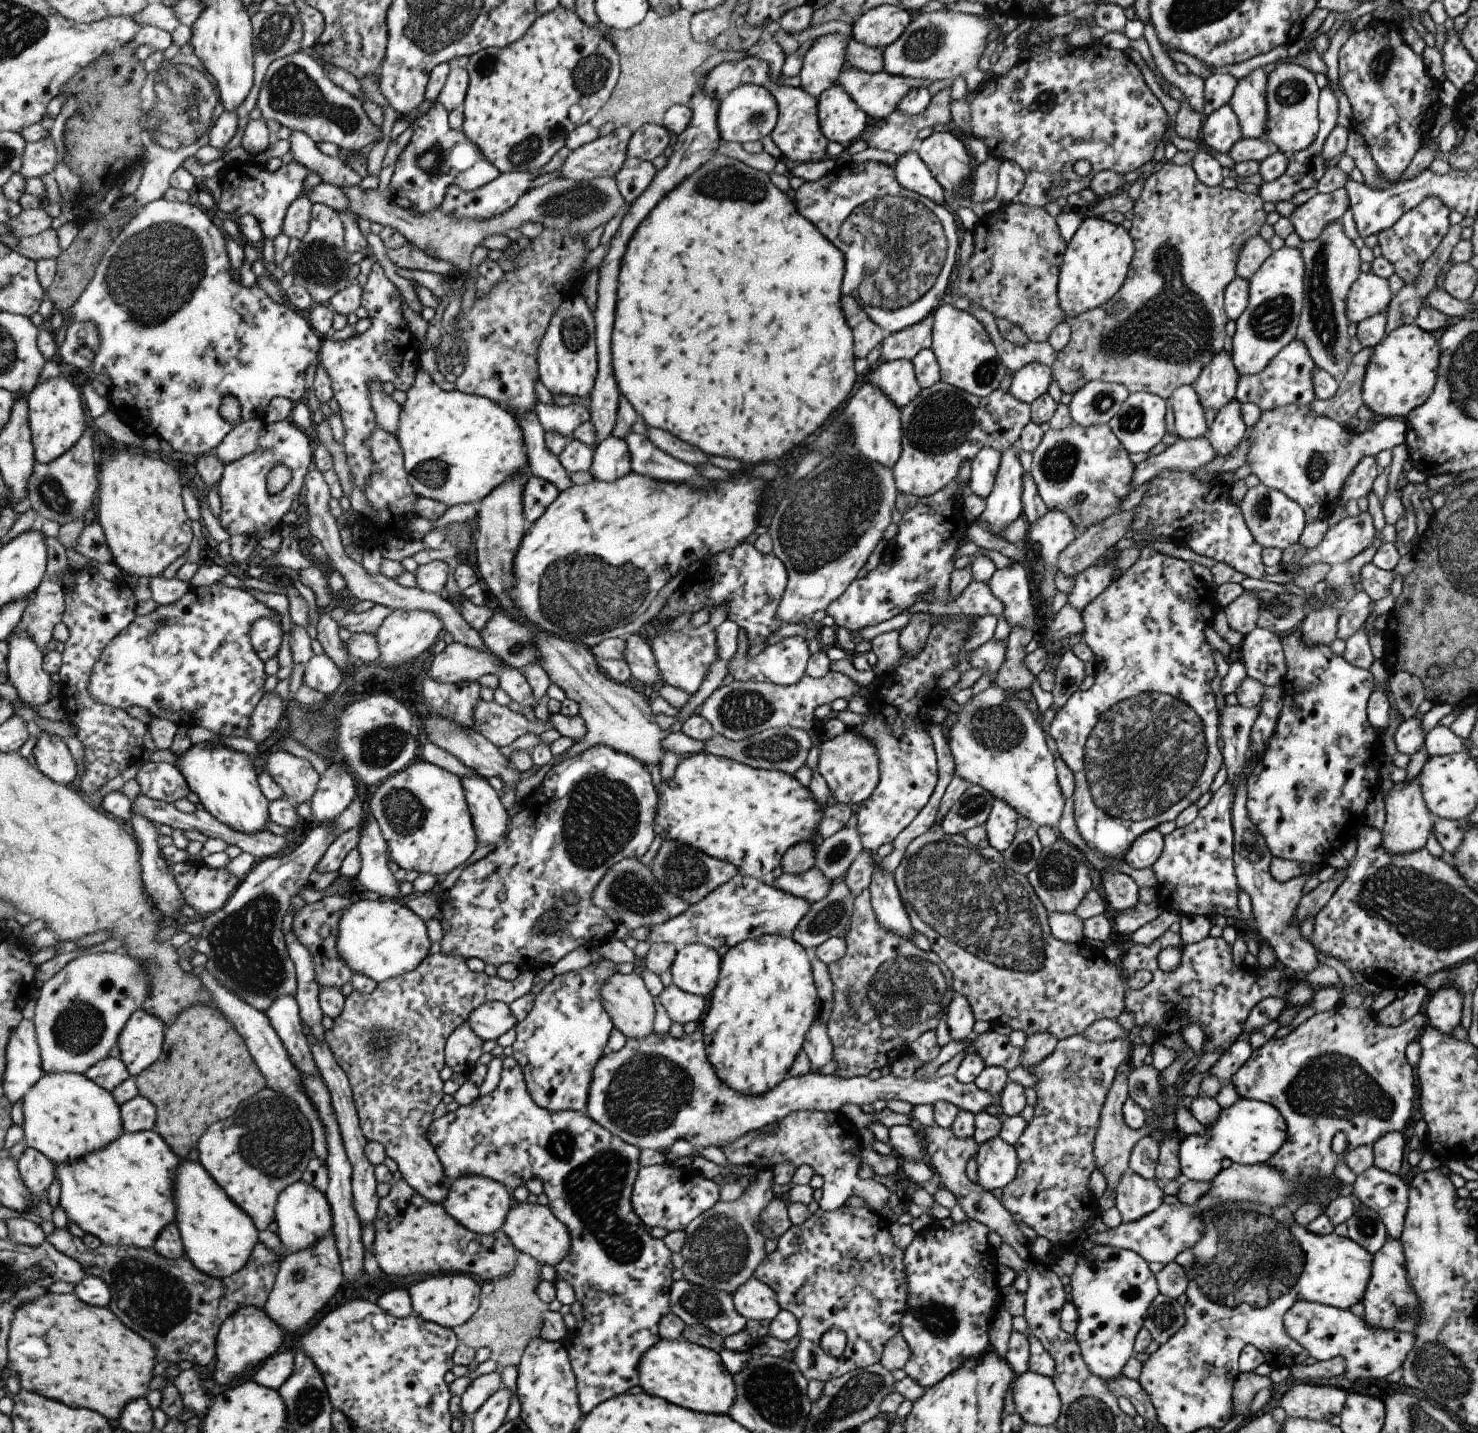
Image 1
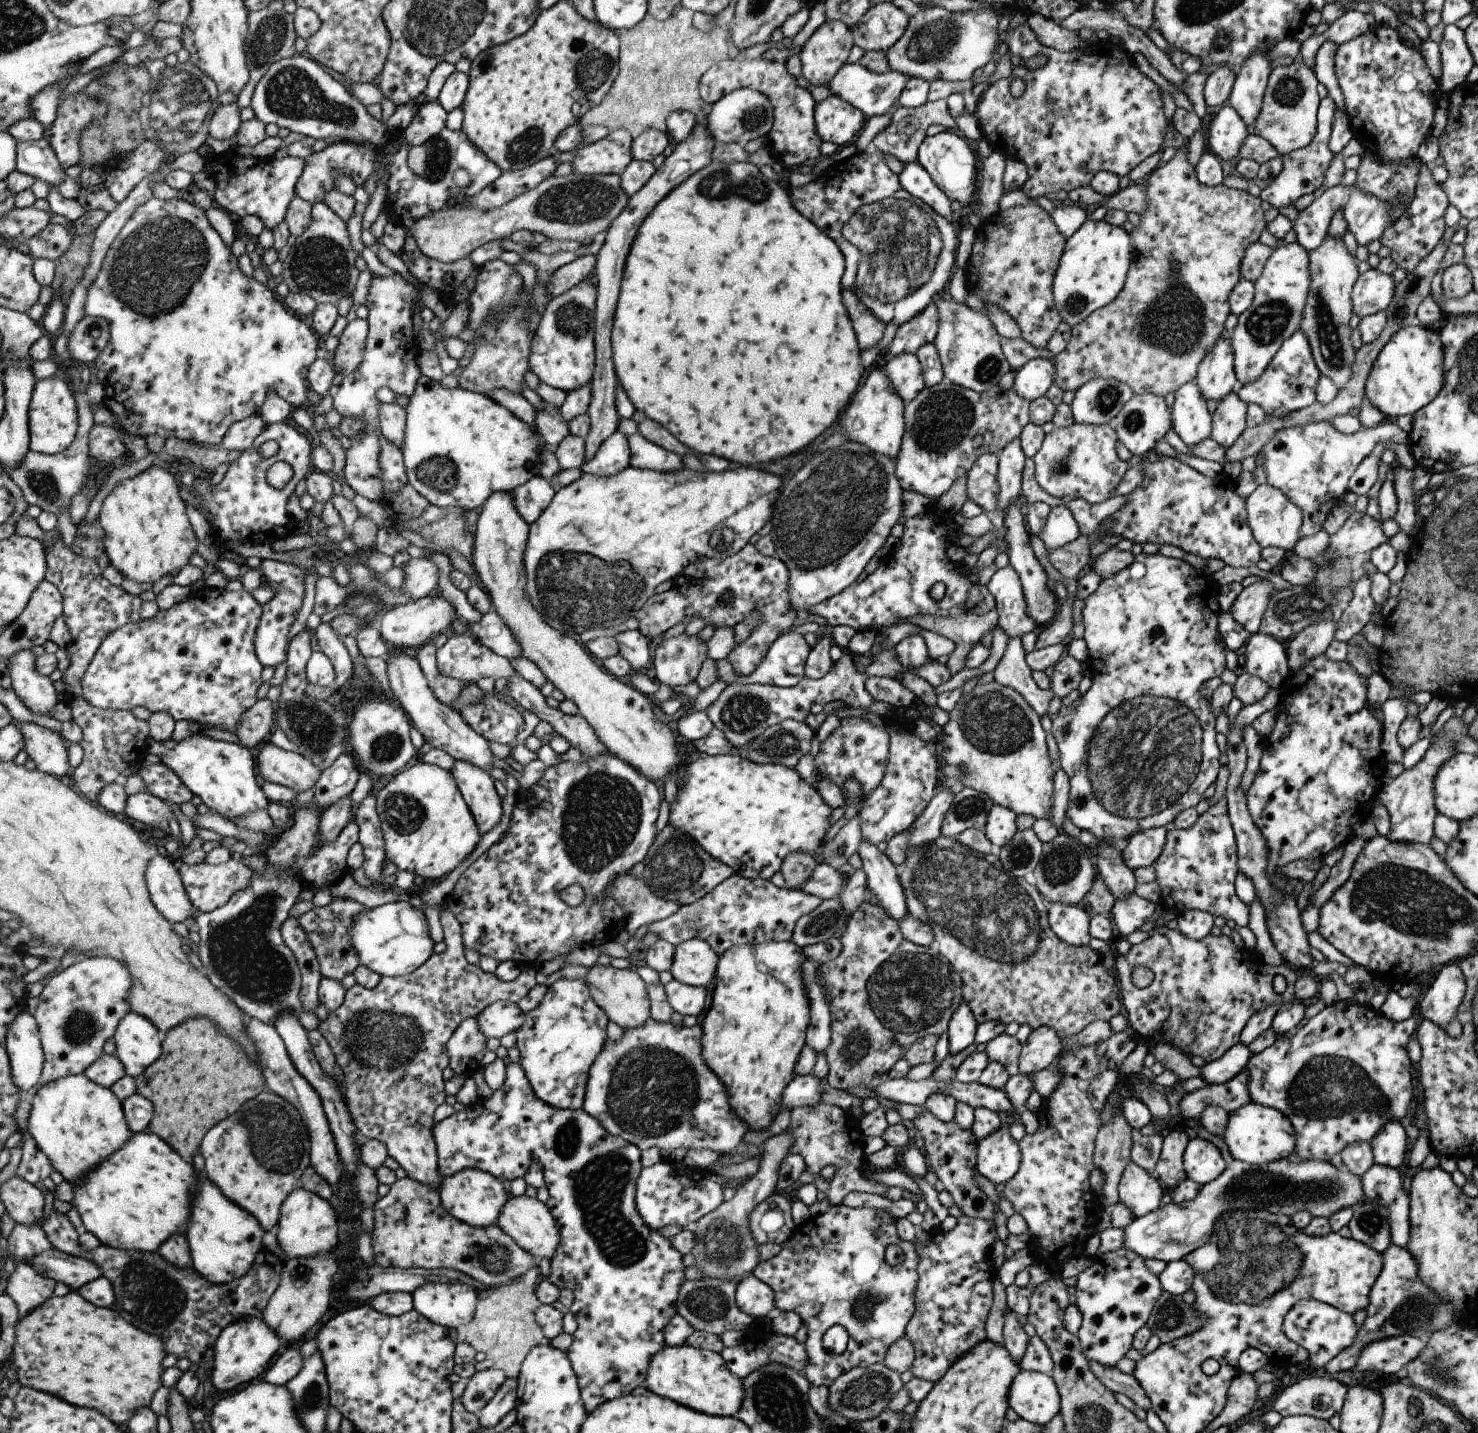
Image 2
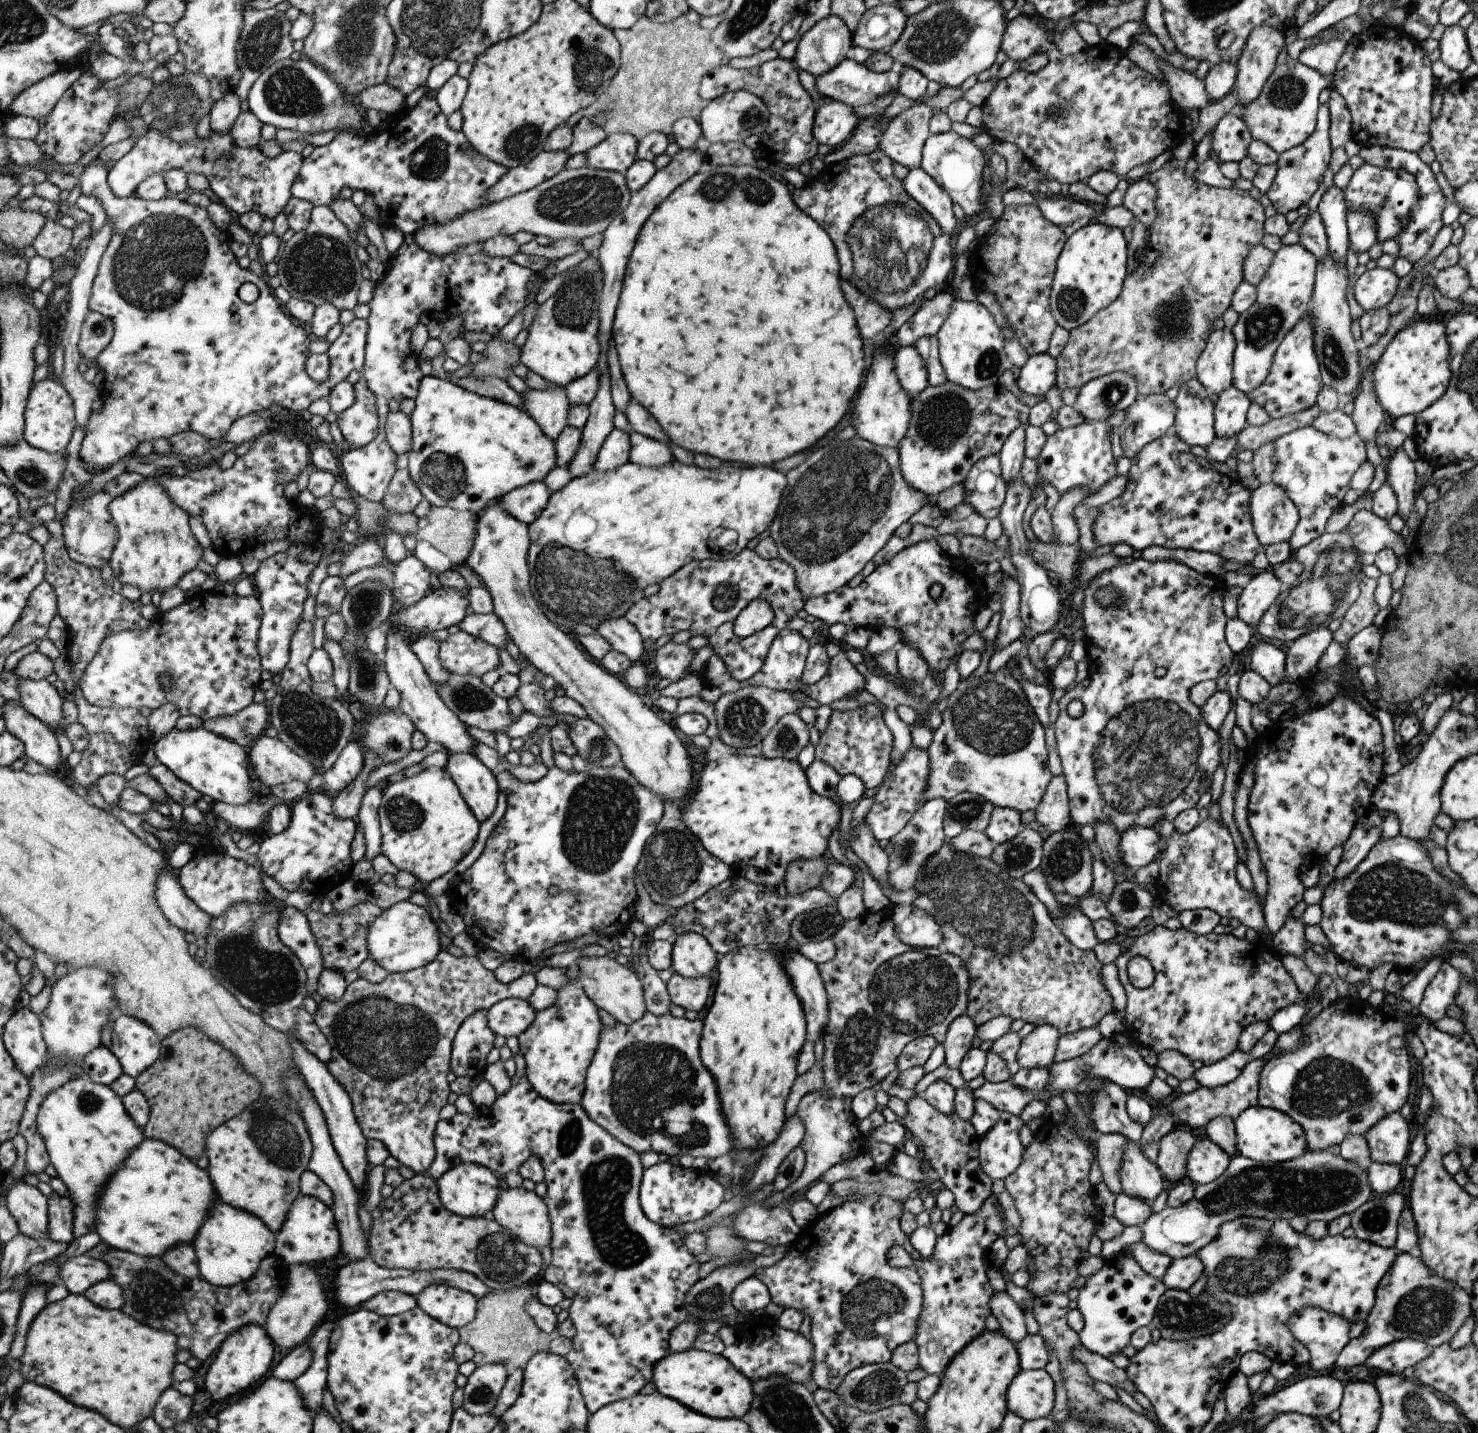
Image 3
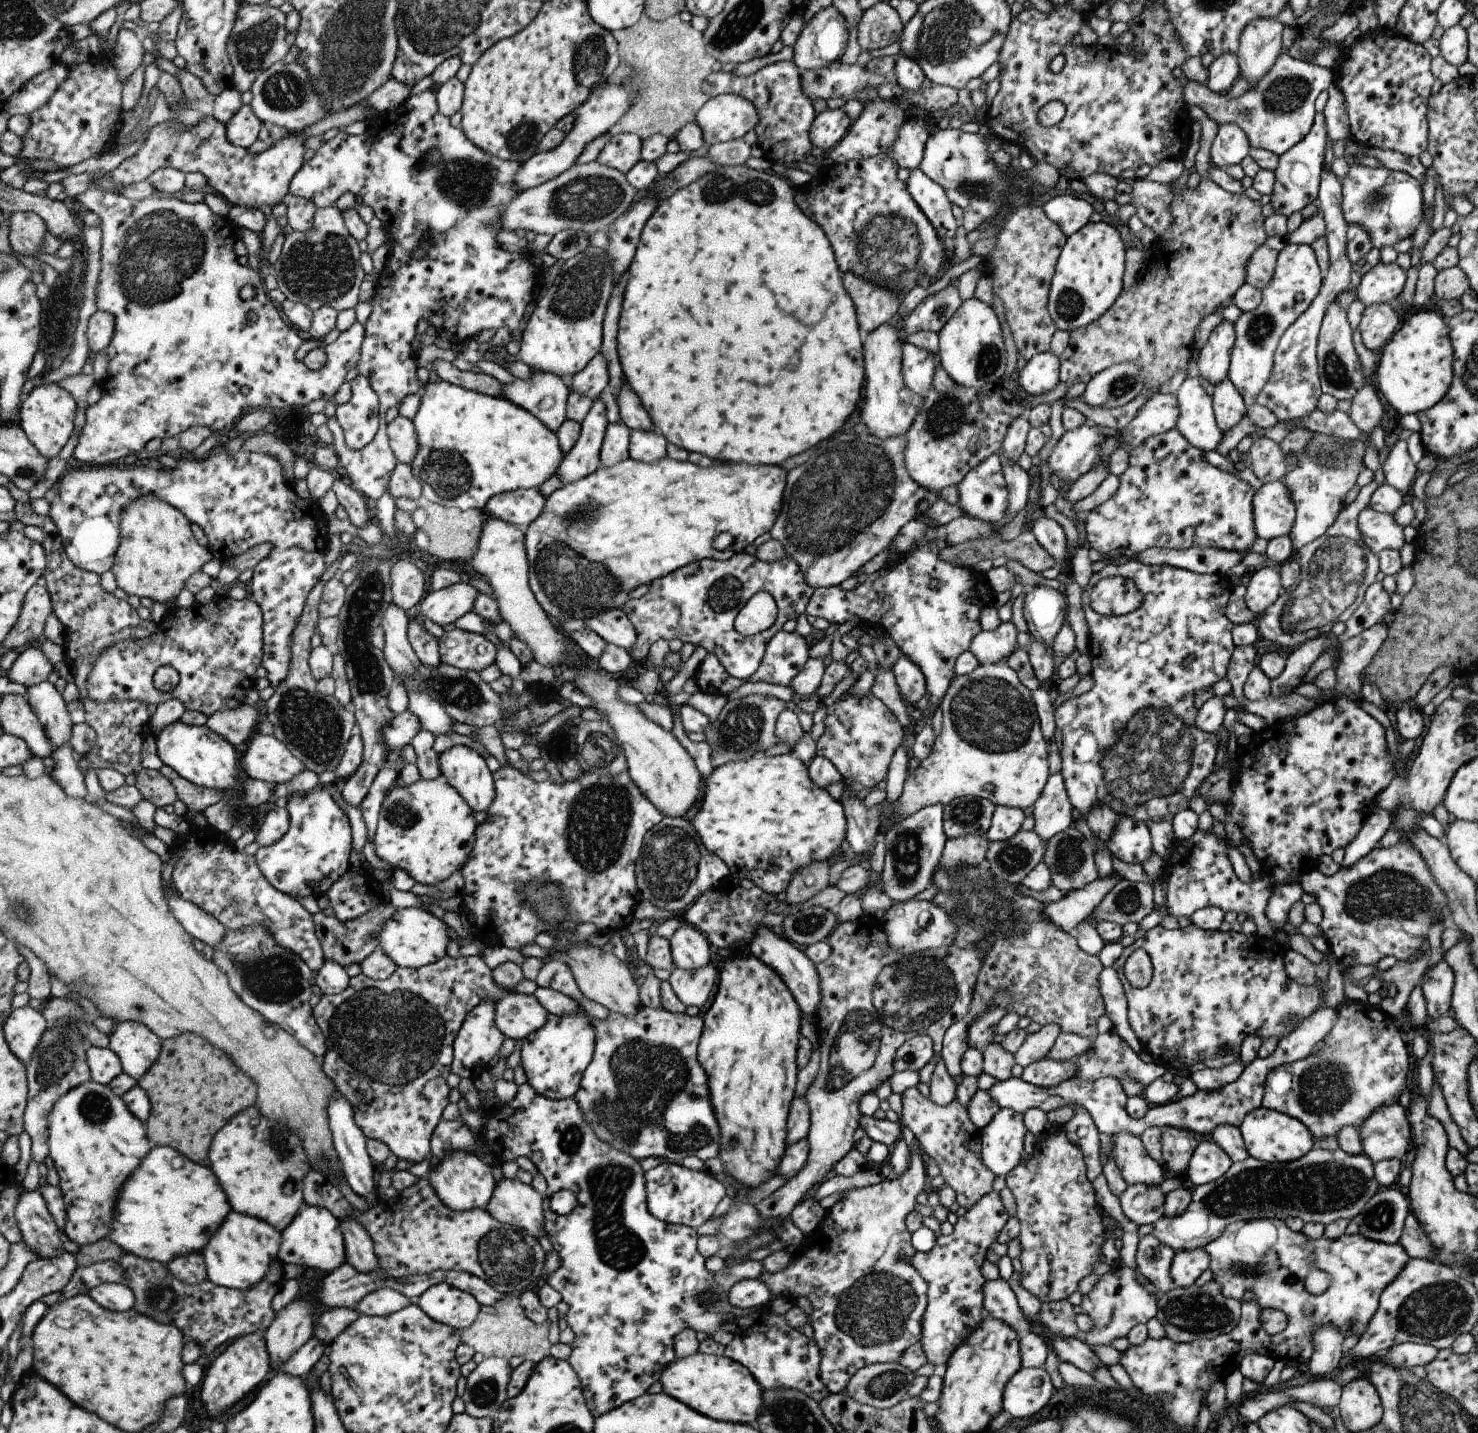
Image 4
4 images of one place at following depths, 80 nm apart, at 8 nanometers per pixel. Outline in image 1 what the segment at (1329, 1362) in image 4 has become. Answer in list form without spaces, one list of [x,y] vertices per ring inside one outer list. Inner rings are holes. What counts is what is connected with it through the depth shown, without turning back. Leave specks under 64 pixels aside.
[[[1297,1301],[1285,1314],[1284,1324],[1287,1334],[1307,1351],[1309,1361],[1343,1357],[1346,1362],[1343,1376],[1349,1380],[1381,1378],[1391,1374],[1402,1366],[1406,1354],[1414,1345],[1414,1336],[1411,1333],[1372,1329],[1349,1309],[1338,1309],[1311,1301]]]

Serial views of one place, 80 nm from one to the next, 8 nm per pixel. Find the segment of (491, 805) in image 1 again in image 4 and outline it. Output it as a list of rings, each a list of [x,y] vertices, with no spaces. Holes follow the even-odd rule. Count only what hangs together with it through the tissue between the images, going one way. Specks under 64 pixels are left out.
[[[454,745],[438,754],[441,776],[476,813],[487,812],[494,800],[493,773],[473,748]]]

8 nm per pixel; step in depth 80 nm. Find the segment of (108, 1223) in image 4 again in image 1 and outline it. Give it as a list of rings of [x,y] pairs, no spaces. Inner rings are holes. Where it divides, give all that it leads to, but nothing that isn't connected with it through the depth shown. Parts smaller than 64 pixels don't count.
[[[83,1073],[44,1074],[41,1081],[23,1098],[23,1130],[28,1147],[35,1147],[46,1154],[55,1165],[70,1165],[86,1155],[103,1150],[126,1132],[122,1105],[111,1091],[91,1080]]]

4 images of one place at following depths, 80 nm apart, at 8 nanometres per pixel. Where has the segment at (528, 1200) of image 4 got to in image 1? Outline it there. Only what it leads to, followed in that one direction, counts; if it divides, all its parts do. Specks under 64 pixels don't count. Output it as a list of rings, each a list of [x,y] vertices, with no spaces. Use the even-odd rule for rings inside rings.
[[[514,1201],[511,1203],[500,1229],[519,1253],[528,1254],[541,1265],[553,1266],[567,1254],[570,1243],[569,1233],[565,1225],[557,1220],[554,1214],[551,1214],[547,1205]]]

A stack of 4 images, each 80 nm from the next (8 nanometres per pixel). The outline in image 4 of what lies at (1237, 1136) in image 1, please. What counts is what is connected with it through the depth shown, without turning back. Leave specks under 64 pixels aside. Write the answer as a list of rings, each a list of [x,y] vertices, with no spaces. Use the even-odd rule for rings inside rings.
[[[1263,1106],[1248,1112],[1238,1126],[1249,1157],[1268,1163],[1286,1163],[1301,1158],[1315,1146],[1314,1138],[1302,1122]],[[1213,1141],[1197,1143],[1183,1173],[1191,1187],[1219,1178],[1232,1163],[1225,1151]]]

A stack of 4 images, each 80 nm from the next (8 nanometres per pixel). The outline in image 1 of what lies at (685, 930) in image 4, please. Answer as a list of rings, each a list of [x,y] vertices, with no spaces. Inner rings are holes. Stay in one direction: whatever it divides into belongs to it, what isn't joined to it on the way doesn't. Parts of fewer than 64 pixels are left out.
[[[687,943],[676,949],[670,966],[672,983],[685,992],[705,998],[719,976],[721,957],[701,943]]]

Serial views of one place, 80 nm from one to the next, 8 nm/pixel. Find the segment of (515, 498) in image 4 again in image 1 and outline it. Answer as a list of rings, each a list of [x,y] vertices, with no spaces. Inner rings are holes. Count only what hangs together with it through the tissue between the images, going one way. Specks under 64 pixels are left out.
[[[530,475],[522,488],[522,513],[530,524],[555,500],[558,490],[546,480]]]

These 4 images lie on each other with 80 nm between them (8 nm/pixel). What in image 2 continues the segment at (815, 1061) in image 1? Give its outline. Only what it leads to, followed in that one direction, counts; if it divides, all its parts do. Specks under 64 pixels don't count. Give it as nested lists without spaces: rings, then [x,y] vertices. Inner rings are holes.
[[[805,960],[802,962],[802,965],[799,965],[799,970],[802,975],[802,983],[809,1005],[809,1022],[807,1023],[804,1036],[805,1045],[811,1047],[815,1054],[819,1050],[825,1054],[830,1041],[830,1012],[828,1002],[826,1001],[826,994],[822,991],[818,981],[818,967],[813,961]]]

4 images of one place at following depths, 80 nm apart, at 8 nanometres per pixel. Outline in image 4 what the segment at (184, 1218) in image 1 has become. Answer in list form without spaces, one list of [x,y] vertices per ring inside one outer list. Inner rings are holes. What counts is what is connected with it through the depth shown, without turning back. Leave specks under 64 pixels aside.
[[[233,1210],[201,1254],[206,1260],[211,1281],[230,1289],[248,1291],[270,1273],[273,1261],[279,1258],[281,1245],[282,1232],[270,1222]]]

